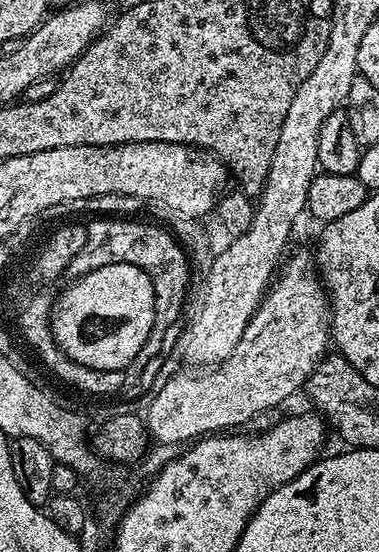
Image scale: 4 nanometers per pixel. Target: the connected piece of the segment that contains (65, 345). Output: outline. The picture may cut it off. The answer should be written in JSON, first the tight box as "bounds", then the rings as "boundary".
{"bounds":[51,263,155,373],"boundary":[[[105,263],[96,271],[84,270],[82,274],[83,276],[76,283],[69,284],[60,293],[59,299],[57,295],[57,298],[54,300],[51,313],[51,331],[55,335],[55,343],[70,359],[77,361],[80,368],[118,371],[120,373],[126,372],[127,366],[133,361],[133,357],[137,357],[137,353],[141,353],[141,345],[145,345],[145,341],[151,336],[151,330],[153,329],[153,321],[155,320],[155,290],[151,284],[151,279],[148,277],[147,272],[142,271],[137,265],[129,263]]]}

